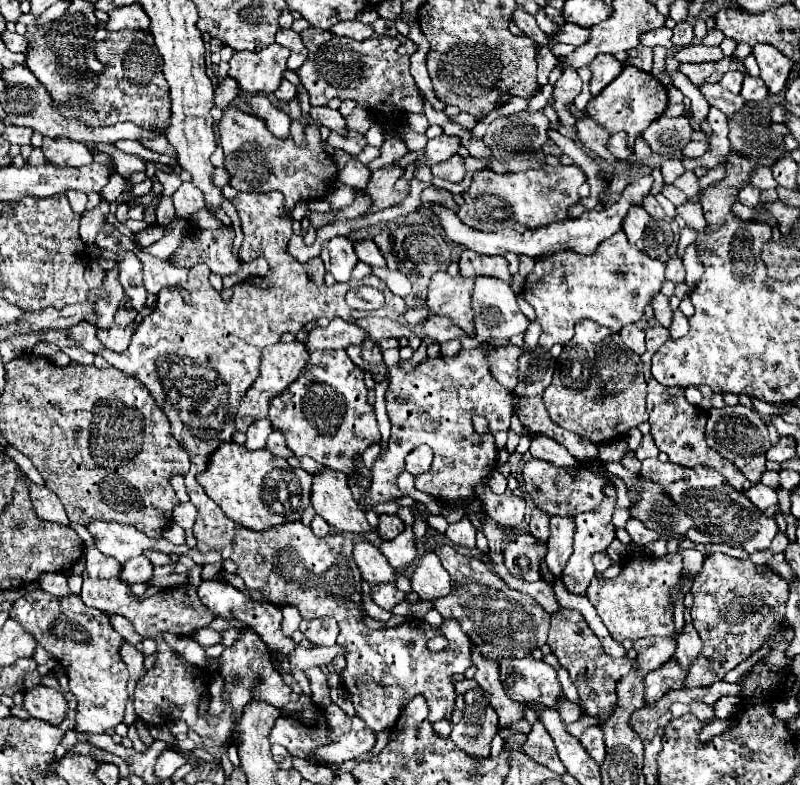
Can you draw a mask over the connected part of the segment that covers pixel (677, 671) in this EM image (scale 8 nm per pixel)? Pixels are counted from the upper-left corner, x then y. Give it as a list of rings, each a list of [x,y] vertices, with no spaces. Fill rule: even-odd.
[[[670,658],[662,668],[650,672],[650,676],[646,676],[646,704],[658,702],[668,690],[684,688],[686,674],[688,670],[682,670],[674,658]]]

